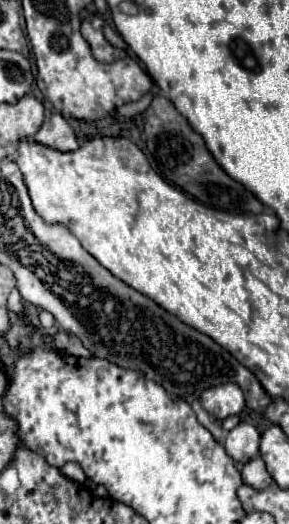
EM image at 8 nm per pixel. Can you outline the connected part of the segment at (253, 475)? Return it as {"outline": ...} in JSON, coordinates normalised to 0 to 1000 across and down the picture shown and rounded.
{"outline":[[[903,872],[869,876],[869,880],[841,891],[834,906],[841,906],[841,918],[848,918],[855,926],[869,926],[875,933],[924,933],[924,929],[945,922],[945,910],[938,910],[931,899],[917,895],[917,884],[910,884]]]}

